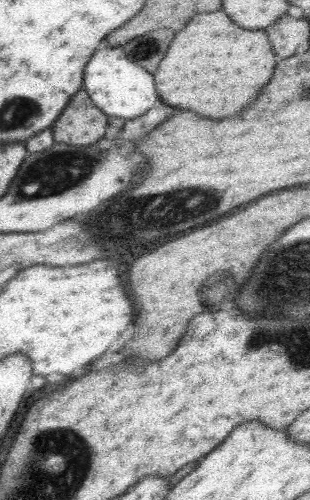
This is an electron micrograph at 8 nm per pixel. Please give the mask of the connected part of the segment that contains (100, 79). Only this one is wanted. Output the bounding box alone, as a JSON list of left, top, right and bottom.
[83,47,157,121]

